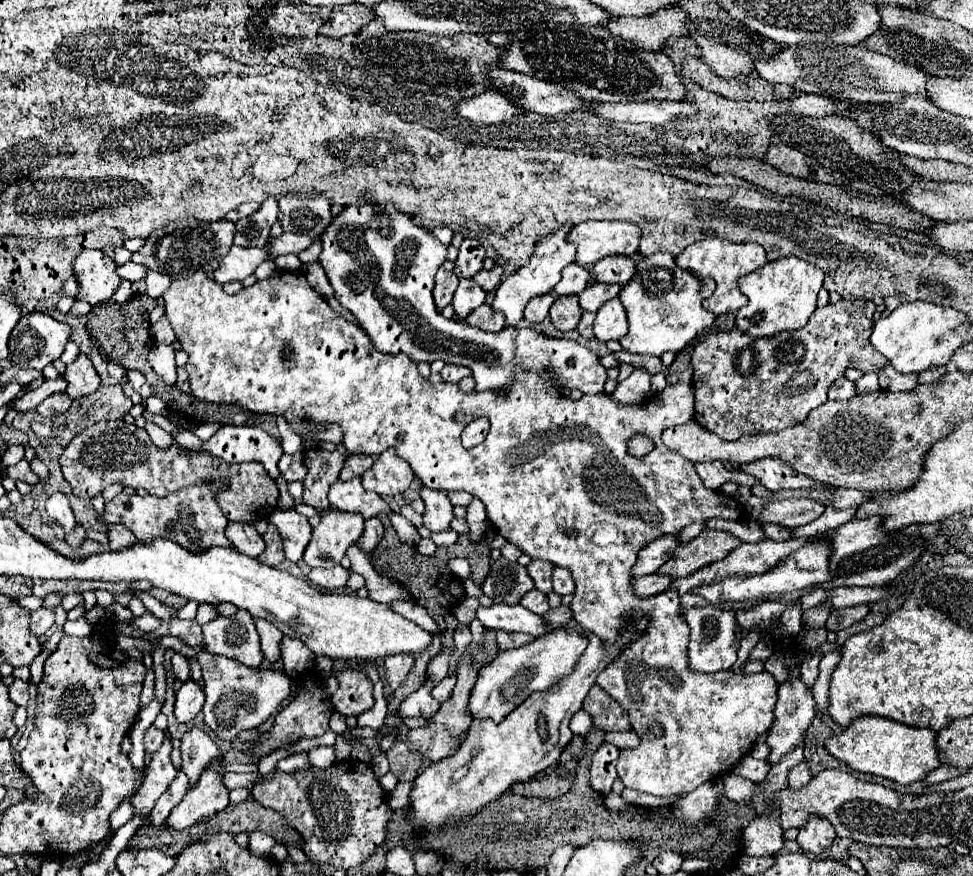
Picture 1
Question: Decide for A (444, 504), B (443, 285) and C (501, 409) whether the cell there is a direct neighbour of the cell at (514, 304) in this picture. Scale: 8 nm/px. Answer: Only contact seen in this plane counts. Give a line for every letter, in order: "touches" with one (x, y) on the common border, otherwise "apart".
A: apart
B: apart
C: apart

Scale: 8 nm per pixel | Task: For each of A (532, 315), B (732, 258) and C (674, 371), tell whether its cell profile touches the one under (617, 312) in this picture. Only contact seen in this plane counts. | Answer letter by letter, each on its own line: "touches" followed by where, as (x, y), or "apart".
A: apart
B: apart
C: apart

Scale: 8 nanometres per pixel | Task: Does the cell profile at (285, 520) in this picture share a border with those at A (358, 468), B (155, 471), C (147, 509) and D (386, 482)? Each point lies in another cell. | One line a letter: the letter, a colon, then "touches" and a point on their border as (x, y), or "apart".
A: apart
B: touches (271, 512)
C: apart
D: apart

